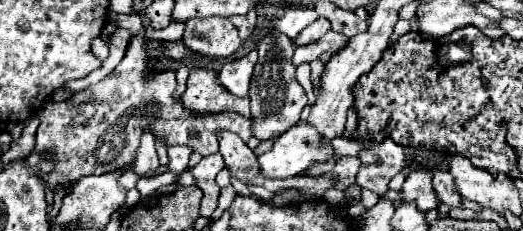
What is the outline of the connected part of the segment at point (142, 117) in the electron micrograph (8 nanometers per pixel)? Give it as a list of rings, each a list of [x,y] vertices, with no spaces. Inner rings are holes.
[[[144,31],[134,35],[124,59],[120,65],[100,83],[90,85],[86,91],[76,93],[72,99],[54,103],[48,101],[38,111],[40,127],[36,133],[36,147],[28,157],[30,165],[38,163],[40,149],[54,153],[54,171],[46,175],[52,191],[56,187],[64,187],[70,193],[72,185],[84,175],[94,173],[110,173],[132,165],[136,159],[136,149],[140,145],[140,137],[146,125],[152,125],[156,137],[166,139],[166,145],[188,145],[192,151],[200,155],[212,155],[218,151],[216,131],[226,129],[238,133],[242,141],[252,137],[250,119],[238,113],[218,113],[218,115],[190,115],[178,99],[172,97],[176,89],[174,71],[156,73],[150,69],[144,51]],[[88,101],[88,103],[80,103]],[[158,111],[158,117],[154,117]]]

